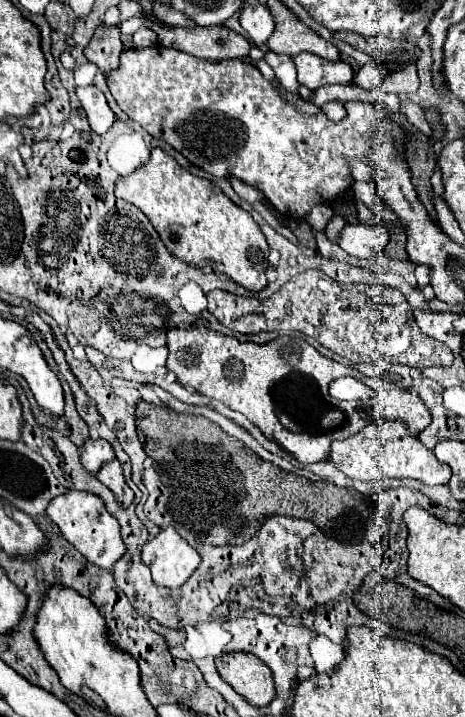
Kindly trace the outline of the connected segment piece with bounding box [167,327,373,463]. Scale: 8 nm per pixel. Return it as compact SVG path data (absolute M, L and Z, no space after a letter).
M173 327L167 333L167 349L167 369L177 375L181 385L219 399L229 409L243 413L267 439L281 445L299 463L327 459L333 441L357 435L373 423L360 416L355 402L349 403L353 399L371 399L373 389L353 377L343 377L351 375L353 367L323 357L301 337L283 335L271 343L257 345L239 343L235 337L207 327Z

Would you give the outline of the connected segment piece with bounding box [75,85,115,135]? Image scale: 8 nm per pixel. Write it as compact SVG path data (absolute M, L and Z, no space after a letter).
M87 85L87 87L77 87L77 99L83 107L83 111L87 113L89 119L89 127L97 133L103 135L115 121L113 111L109 109L105 95L95 87L95 85Z

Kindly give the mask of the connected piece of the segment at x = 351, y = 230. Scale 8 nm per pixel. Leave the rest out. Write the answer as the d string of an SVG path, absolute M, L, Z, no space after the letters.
M345 225L337 239L337 245L351 257L369 259L385 249L389 243L389 231L385 225Z

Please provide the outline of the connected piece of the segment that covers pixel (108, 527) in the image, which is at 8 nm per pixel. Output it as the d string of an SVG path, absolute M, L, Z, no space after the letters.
M67 491L65 495L55 497L49 507L47 507L47 515L51 517L51 521L57 523L57 527L61 529L61 535L93 565L103 567L103 569L111 569L115 565L115 561L119 561L127 547L121 539L121 529L119 523L113 519L113 515L107 513L105 505L101 503L101 499L97 499L97 495L93 493L85 493L85 491Z

